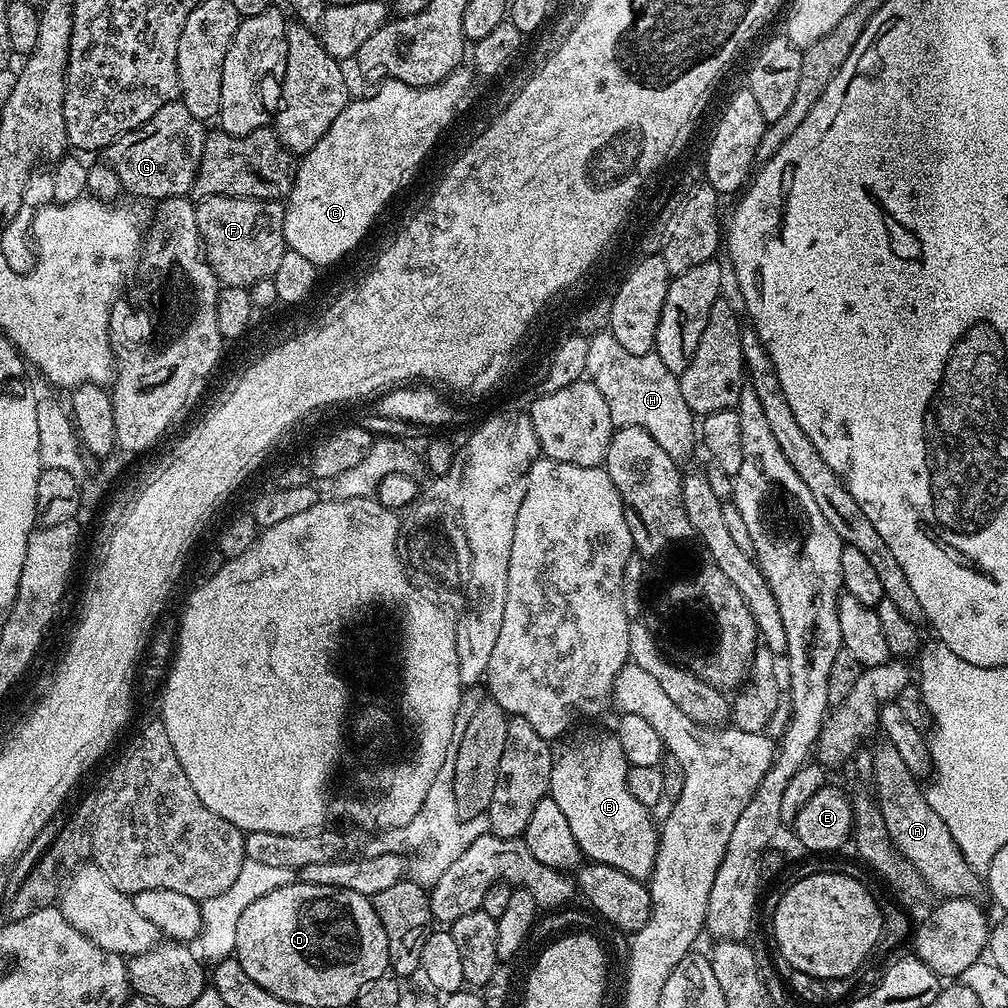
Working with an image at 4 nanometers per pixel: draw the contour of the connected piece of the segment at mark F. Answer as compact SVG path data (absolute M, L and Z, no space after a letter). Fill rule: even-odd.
M206 196L195 205L196 231L202 245L202 256L211 275L217 276L221 285L230 288L248 288L259 280L271 281L281 265L286 251L284 243L284 209L278 200L247 200L241 196Z

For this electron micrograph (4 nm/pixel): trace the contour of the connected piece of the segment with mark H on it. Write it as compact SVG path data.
M605 330L589 339L586 366L588 367L587 379L591 380L594 386L598 386L598 394L602 394L602 398L606 398L606 406L610 406L613 425L633 424L646 430L646 434L650 434L650 438L654 438L654 442L658 442L658 446L662 446L662 450L666 450L666 454L670 454L670 458L677 462L683 462L686 458L688 460L693 455L694 413L686 406L686 398L682 398L677 373L666 370L665 363L662 362L662 358L656 356L655 351L630 354L630 350L622 350L622 346L618 346L611 331Z

